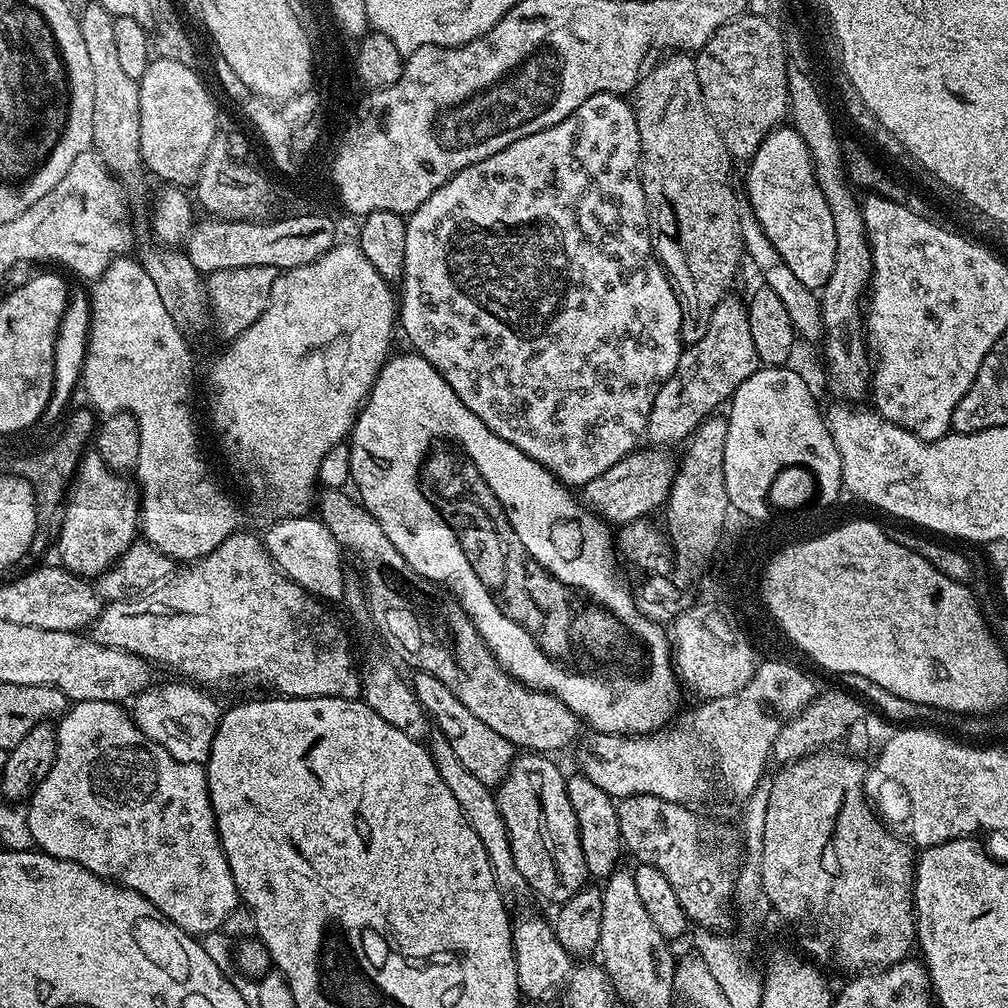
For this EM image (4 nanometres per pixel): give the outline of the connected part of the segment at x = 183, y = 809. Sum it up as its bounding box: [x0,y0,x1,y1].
[26,700,238,938]

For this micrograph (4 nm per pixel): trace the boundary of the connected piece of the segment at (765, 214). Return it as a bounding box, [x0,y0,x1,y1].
[747,126,836,290]

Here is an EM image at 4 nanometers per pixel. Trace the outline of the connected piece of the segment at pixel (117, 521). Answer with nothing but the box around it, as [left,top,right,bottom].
[58,450,140,578]

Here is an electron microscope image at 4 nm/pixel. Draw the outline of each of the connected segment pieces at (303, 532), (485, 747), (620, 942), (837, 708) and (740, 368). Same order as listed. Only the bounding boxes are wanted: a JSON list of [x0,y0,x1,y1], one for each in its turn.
[[262,514,346,601],[411,671,518,789],[598,867,677,1001],[772,691,869,765],[646,294,762,445]]

